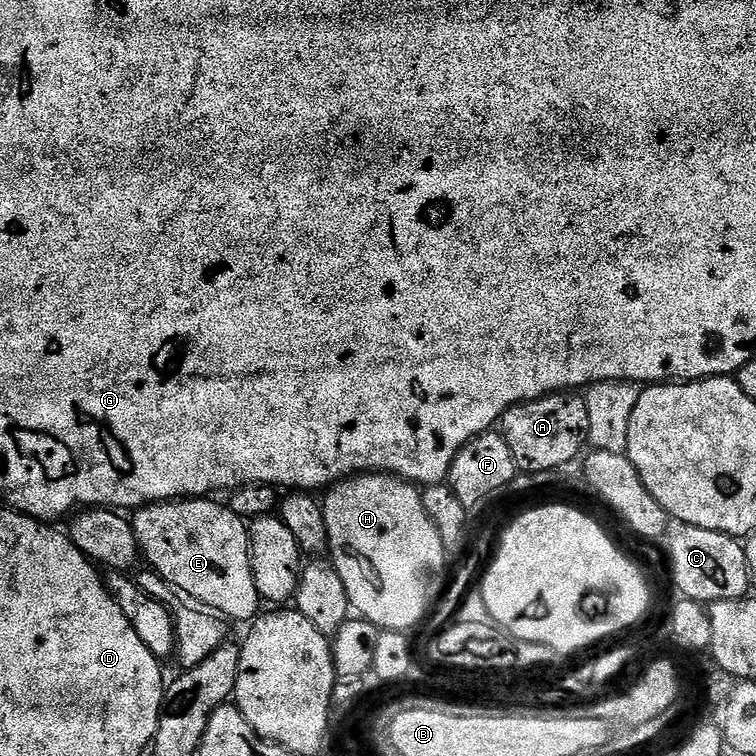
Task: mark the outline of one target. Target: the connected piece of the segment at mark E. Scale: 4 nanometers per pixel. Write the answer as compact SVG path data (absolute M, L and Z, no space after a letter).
M185 498L145 504L135 513L132 529L136 531L143 557L145 554L162 579L193 596L188 597L193 601L201 600L205 609L215 610L233 621L244 620L262 604L252 573L250 528L234 515L231 507L224 505L223 508L214 501L212 498Z

